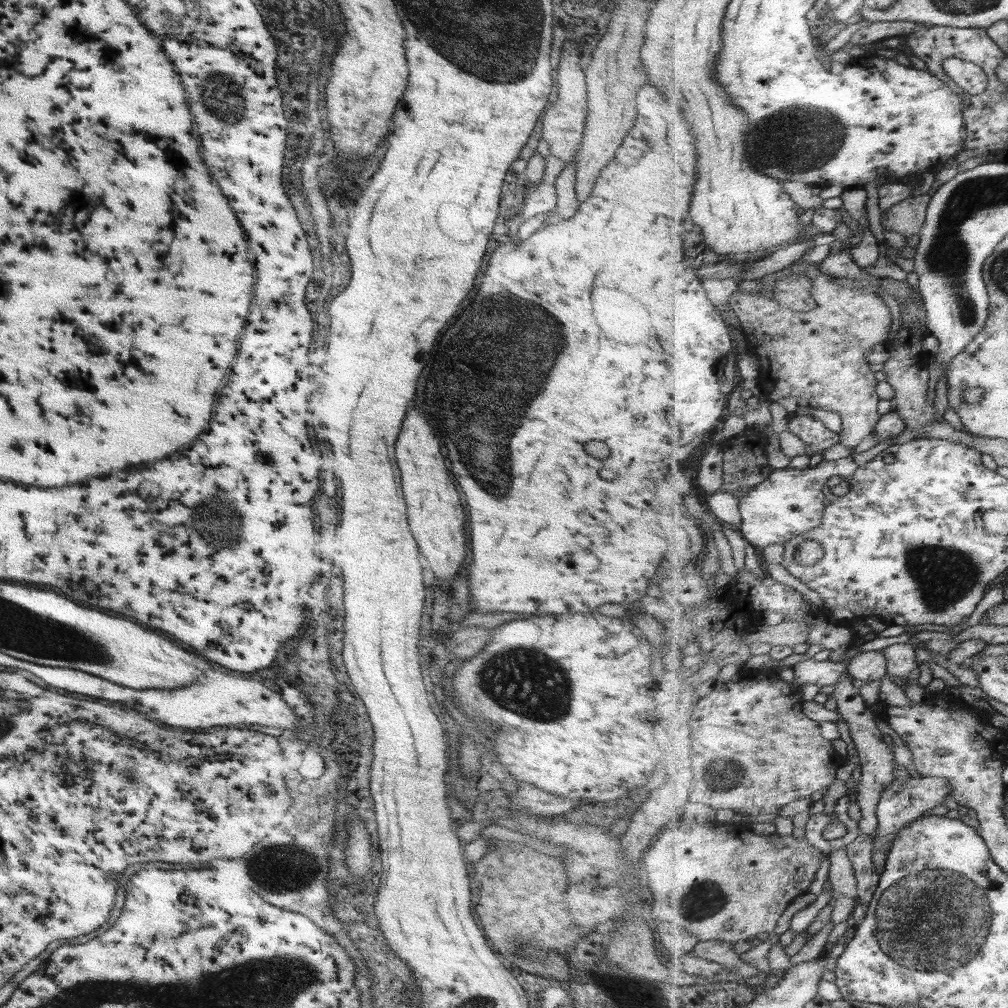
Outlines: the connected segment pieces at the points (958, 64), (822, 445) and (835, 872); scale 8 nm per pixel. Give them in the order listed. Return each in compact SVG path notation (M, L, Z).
M945 58L943 68L956 86L968 95L978 95L987 90L988 75L973 62L960 58Z
M796 415L788 425L789 432L799 436L807 445L807 456L824 453L842 442L840 434L829 430L821 420L811 415Z
M845 849L834 850L828 855L830 867L828 880L837 894L857 898L857 879L852 860Z

